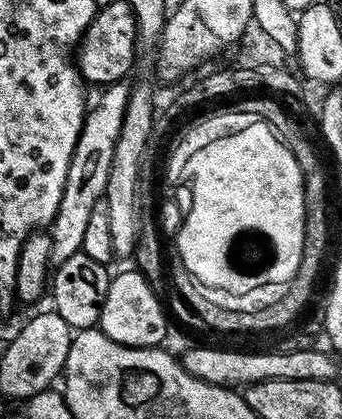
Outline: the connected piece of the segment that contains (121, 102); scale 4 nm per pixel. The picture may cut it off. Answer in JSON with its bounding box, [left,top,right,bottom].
[47,84,130,267]

